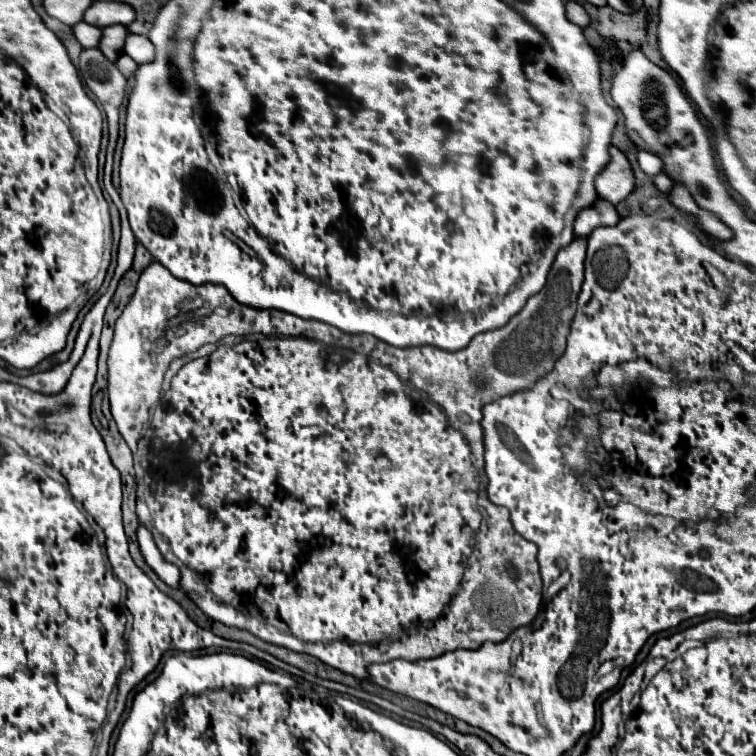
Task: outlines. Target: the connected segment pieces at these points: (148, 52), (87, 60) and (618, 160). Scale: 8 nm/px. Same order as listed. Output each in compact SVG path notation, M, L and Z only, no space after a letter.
M128 35L126 37L126 45L124 45L124 53L130 55L138 65L140 63L148 63L154 57L154 45L150 43L148 37Z
M84 49L80 53L78 71L80 71L86 87L90 87L90 91L102 103L106 119L108 119L108 129L112 133L110 143L116 143L118 109L126 95L126 79L116 69L116 65L102 55L100 49Z
M610 147L610 157L610 163L596 177L596 191L600 199L616 205L634 189L634 175L620 149Z

